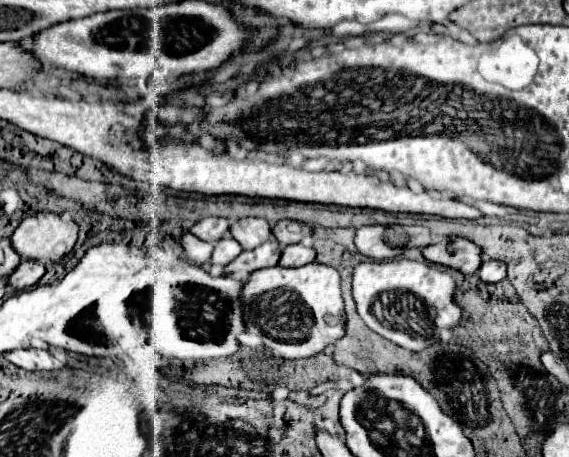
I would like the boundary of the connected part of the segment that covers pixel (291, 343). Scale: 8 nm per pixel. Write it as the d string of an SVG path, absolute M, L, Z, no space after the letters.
M303 244L285 246L279 258L281 266L277 264L273 268L251 272L241 288L247 332L255 330L259 338L269 340L269 348L273 348L273 352L281 358L311 358L319 354L327 344L333 344L345 334L345 312L339 272L331 266L313 260L313 248L307 248Z

